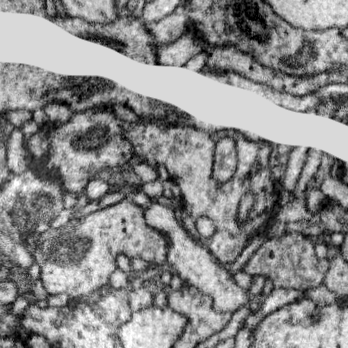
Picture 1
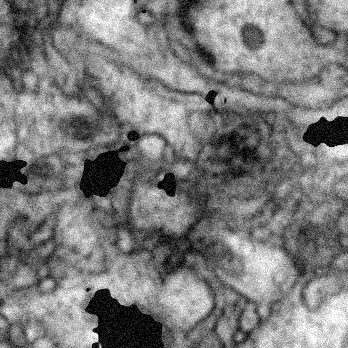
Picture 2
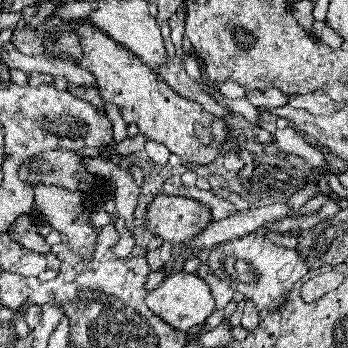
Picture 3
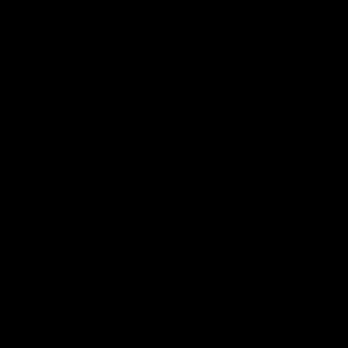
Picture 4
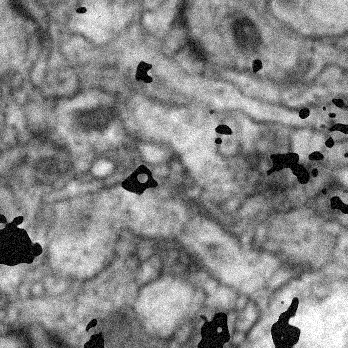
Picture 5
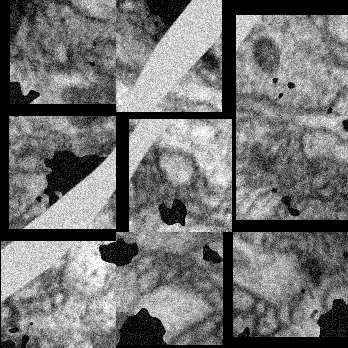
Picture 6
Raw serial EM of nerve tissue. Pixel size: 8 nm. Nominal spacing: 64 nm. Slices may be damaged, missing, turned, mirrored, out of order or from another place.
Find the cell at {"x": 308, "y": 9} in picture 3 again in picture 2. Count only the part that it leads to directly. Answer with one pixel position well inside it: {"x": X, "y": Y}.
{"x": 325, "y": 36}

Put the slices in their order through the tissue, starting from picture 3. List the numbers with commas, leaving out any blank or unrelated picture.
3, 2, 6, 5, 1

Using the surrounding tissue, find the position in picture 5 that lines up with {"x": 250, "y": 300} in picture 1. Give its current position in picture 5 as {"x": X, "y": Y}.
{"x": 256, "y": 274}

